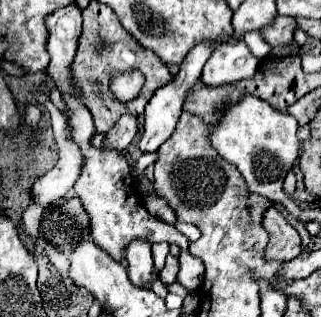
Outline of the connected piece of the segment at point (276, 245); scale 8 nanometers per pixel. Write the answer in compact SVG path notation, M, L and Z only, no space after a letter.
M274 206L266 212L264 228L270 234L270 240L264 250L266 262L288 262L302 252L298 232L288 224L288 220Z

